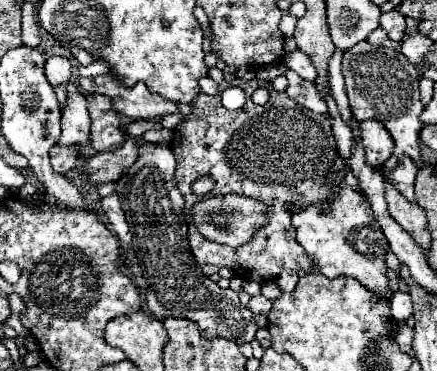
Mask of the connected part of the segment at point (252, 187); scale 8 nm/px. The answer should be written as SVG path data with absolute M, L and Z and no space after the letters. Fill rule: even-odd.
M224 80L216 96L198 94L190 104L192 112L184 116L184 120L174 128L170 150L174 152L178 162L176 182L178 190L186 198L186 212L190 212L196 198L202 198L192 194L194 180L202 176L210 176L214 180L212 194L238 192L264 204L268 202L268 226L258 230L254 240L240 248L208 242L196 230L189 215L186 215L190 250L206 276L212 276L226 266L234 272L234 276L242 280L256 280L262 284L276 280L284 268L304 272L312 268L312 260L296 242L296 230L290 224L290 216L296 208L326 202L326 198L338 188L324 184L324 176L330 174L336 158L330 116L306 110L298 102L290 100L286 92L280 94L272 86L268 86L270 102L266 106L256 106L250 96L260 86L262 82L258 80ZM228 86L240 86L246 92L246 104L236 112L226 110L220 100L222 92Z

